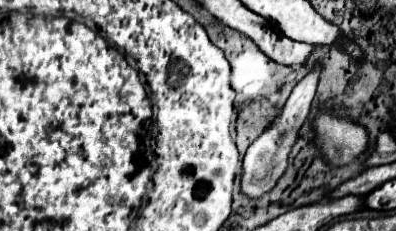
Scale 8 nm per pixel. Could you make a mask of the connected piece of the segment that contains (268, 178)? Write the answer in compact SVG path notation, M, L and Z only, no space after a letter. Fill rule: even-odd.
M317 61L311 71L295 85L291 97L287 99L285 107L283 107L283 113L279 117L279 121L275 121L271 125L269 131L265 131L245 153L245 159L243 159L243 181L241 181L241 189L247 197L261 197L263 193L267 193L269 189L273 189L273 185L277 183L277 179L283 175L285 167L287 167L287 155L291 151L291 145L295 141L295 135L299 131L299 127L303 125L303 121L307 119L309 115L309 109L311 109L311 101L315 97L315 91L317 91L317 83L319 83L319 75L321 75L321 69L323 65Z

